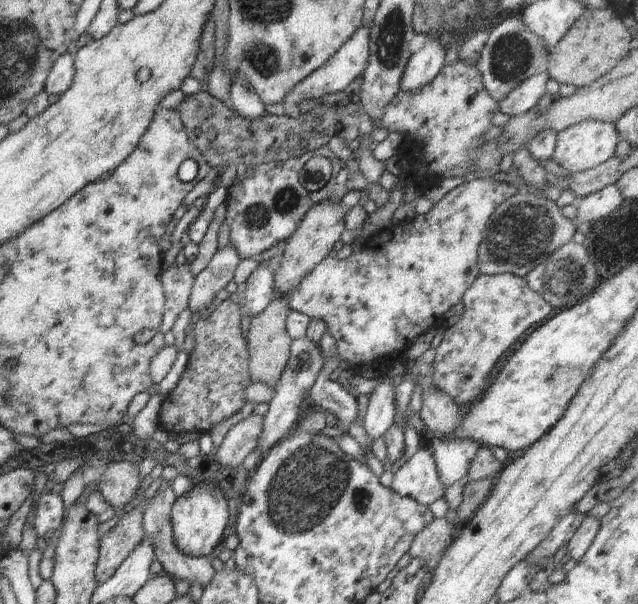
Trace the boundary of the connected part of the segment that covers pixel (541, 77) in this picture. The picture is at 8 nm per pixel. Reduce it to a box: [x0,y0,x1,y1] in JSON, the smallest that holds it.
[499,73,547,117]

